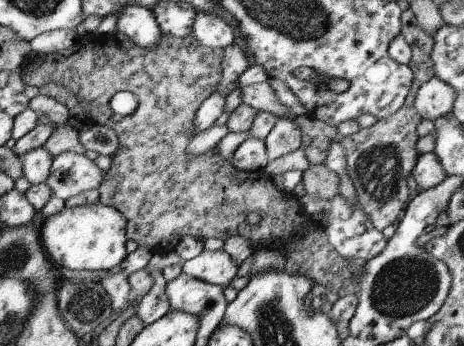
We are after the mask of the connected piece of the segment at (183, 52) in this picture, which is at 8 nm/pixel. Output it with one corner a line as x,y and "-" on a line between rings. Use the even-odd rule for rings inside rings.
162,33
160,36
160,41
157,43
157,48
153,50
143,50
137,48
135,45
131,44
128,49
122,49
111,39
111,37
103,37
100,35
90,35
77,38
75,45
70,51
57,53
55,55
42,56
42,57
33,57
29,55
27,59
23,62
23,65
19,67
18,73
20,75
20,79
24,86
35,86
38,89
41,89
45,83
55,83
57,85
61,85
69,95
73,95
77,101
79,101
79,107
77,109
81,109
81,113
79,113
79,117
81,117
81,124
95,124
100,126
107,126
109,129
112,129
118,137
119,143
117,145
117,151
113,153
110,157
110,166
109,169
104,172
103,179
101,179
101,183
99,183
98,187
98,202
101,205
107,205
109,207
113,207
116,209
121,215
123,215
125,219
125,237
126,239
132,239
138,246
145,247
145,249
150,249
152,253
154,252
169,252
173,246
181,239
181,237
185,235
193,236
199,235
197,239
199,241
203,241
207,239
207,237
217,237
215,235
215,231
223,231
223,227
225,227
225,233
223,233
223,237
229,237
229,235
243,235
249,243
254,248
265,247
272,242
274,238
283,239
284,236
295,235
299,231
301,232
300,236
297,237
295,235
295,239
291,239
291,242
285,242
283,248
286,244
290,243
291,245
291,253
287,255
287,259
283,260
283,265
289,274
300,274
304,276
306,279
309,279
309,282
314,284
321,284
327,290
334,292
338,296
345,296
346,294
354,294
356,293
356,287
358,286
358,277
362,274
362,265
364,263
354,261
354,266
357,271
356,278
353,279
353,273
351,273
351,269
347,267
346,262
341,258
330,246
327,242
324,229
319,224
315,224
305,216
300,210
299,200
295,199
292,195
286,194
283,191
277,190
275,188
275,184
272,181
272,177
268,175
259,174
259,177
251,178
249,183
243,180
243,172
235,169
230,161
225,161
225,159
221,159
219,157
219,151
217,151
217,145
213,147
213,149
209,149
207,153
203,153
203,155
197,155
197,157
193,157
193,159
189,159
187,155
185,155
185,146
189,143
189,139
195,135
193,132
192,121
193,116
195,115
195,110
198,108
198,105
201,104
205,98
209,97
213,91
215,91
215,87
217,87
217,83
219,83
220,73
221,73
221,63
222,63
222,51
218,48
210,49
196,43
196,40
192,37
191,33
183,38
175,38
172,36
167,36
-
117,91
129,91
129,93
133,93
135,95
137,101
137,108
131,115
121,116
115,115
107,107
107,103
111,100
111,97
117,93
-
249,213
259,213
261,217
259,217
259,223
256,225
249,225
245,222
247,219
247,215
-
225,219
229,219
232,224
230,227
227,227
227,221

